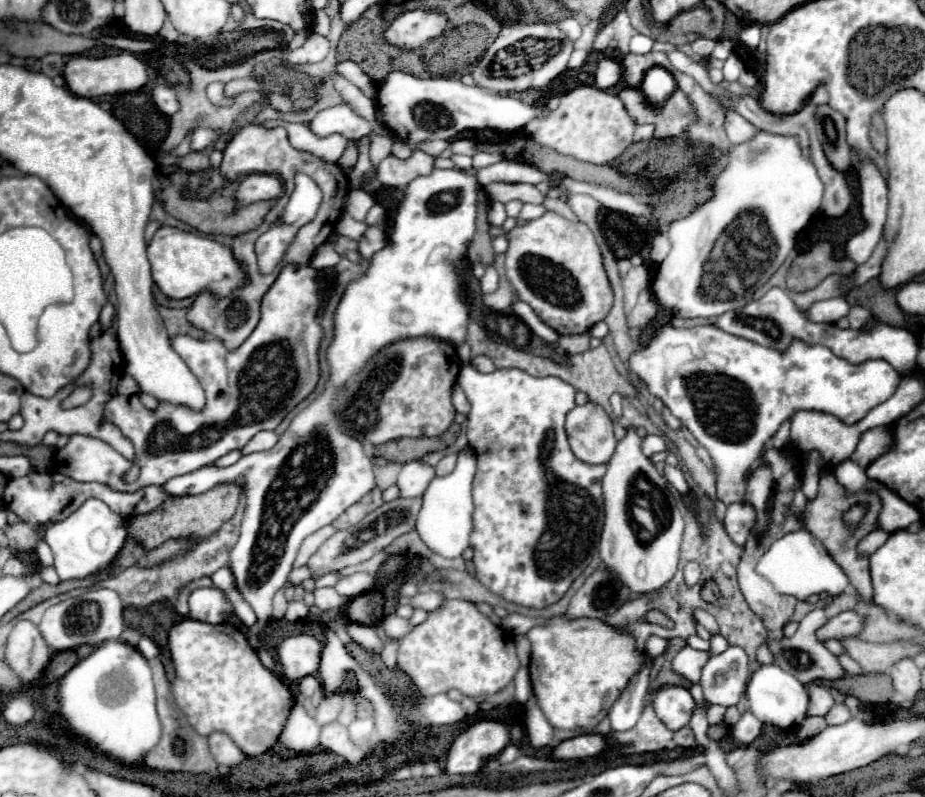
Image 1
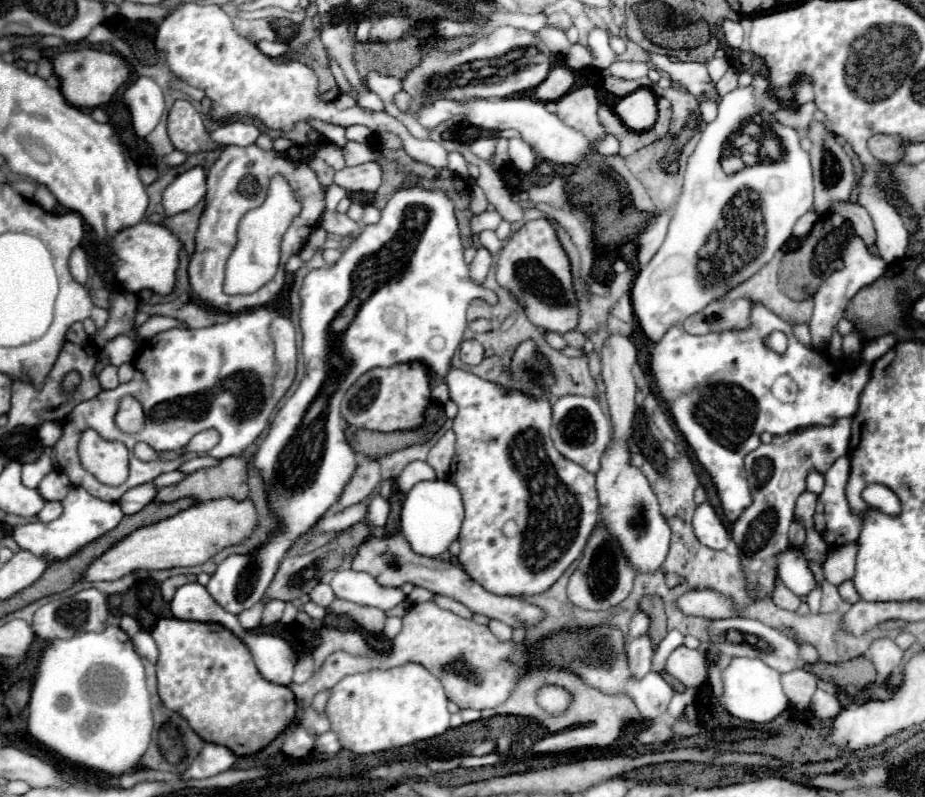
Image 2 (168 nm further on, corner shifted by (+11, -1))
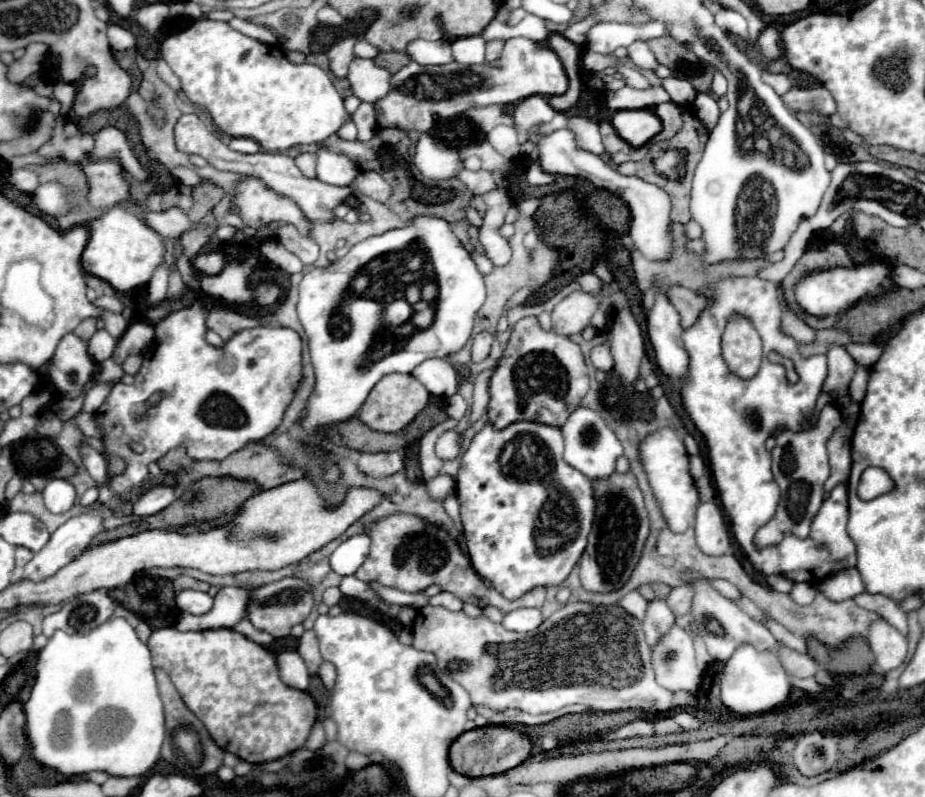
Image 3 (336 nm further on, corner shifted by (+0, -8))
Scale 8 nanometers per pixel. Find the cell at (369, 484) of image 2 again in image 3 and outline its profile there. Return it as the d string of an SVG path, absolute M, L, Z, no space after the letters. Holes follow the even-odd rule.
M402 451L392 453L362 453L358 461L358 469L372 477L390 477L398 471L402 471Z

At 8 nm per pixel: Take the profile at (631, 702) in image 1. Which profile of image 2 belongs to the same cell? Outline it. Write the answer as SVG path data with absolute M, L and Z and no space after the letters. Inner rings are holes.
M643 634L627 642L629 668L635 678L641 678L651 670L651 654L653 654L653 644L651 644L649 634Z

